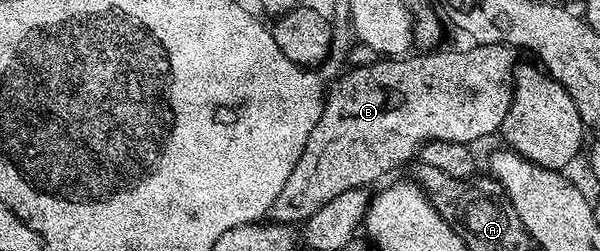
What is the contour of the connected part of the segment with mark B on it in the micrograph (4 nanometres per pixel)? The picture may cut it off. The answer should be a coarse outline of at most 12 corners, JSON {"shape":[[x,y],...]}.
{"shape":[[518,52],[381,57],[328,94],[270,204],[302,224],[431,141],[477,145]]}

